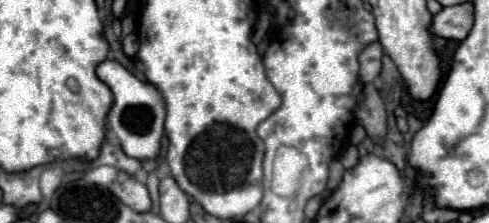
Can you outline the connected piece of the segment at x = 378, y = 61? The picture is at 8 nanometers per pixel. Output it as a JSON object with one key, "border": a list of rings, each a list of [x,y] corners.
{"border":[[[378,42],[370,44],[362,54],[360,54],[360,80],[364,84],[376,82],[380,68],[382,68],[382,46]]]}

